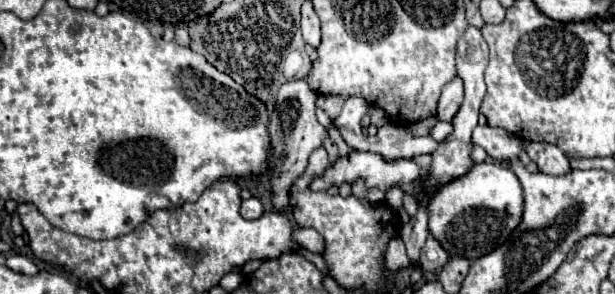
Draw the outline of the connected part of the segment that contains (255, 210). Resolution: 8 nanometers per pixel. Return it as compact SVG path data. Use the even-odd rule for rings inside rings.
M250 198L250 200L244 200L242 202L242 208L240 208L240 214L242 214L242 218L246 218L246 220L256 220L256 218L260 218L262 216L262 204L260 204L260 200L258 198Z

